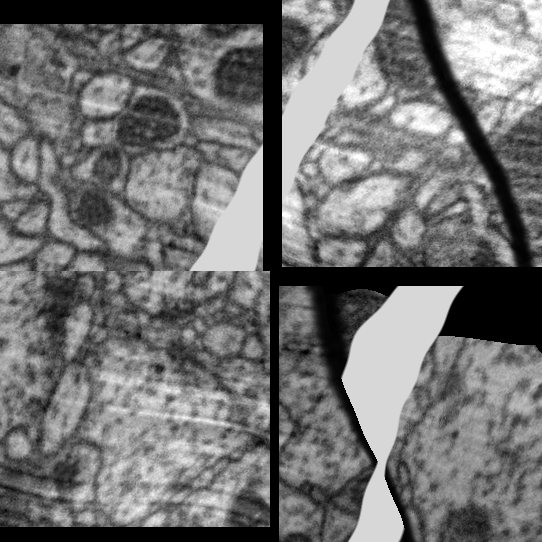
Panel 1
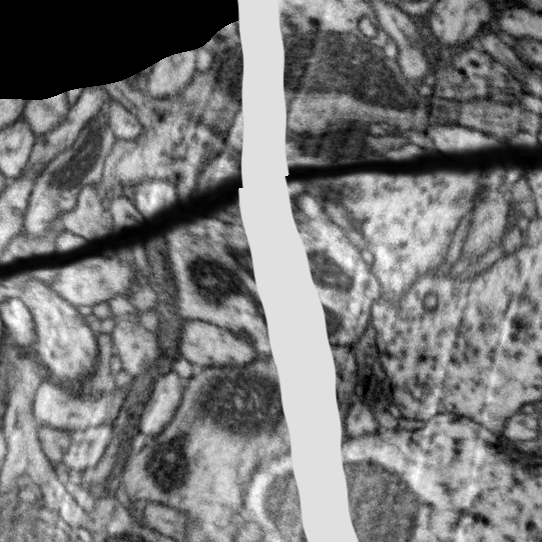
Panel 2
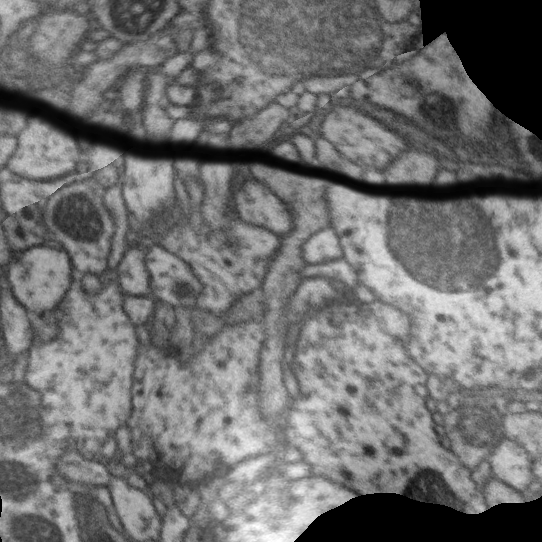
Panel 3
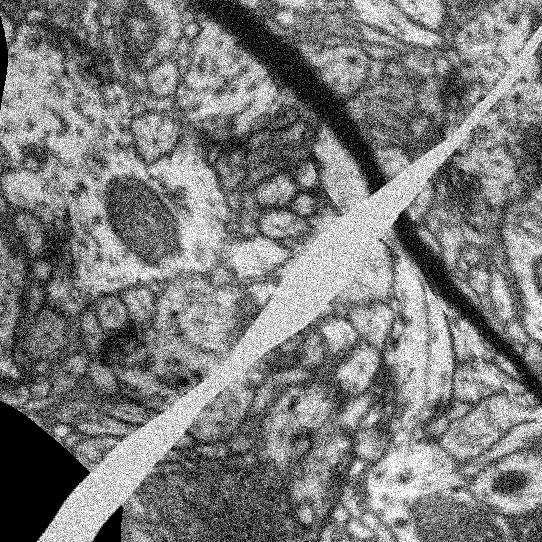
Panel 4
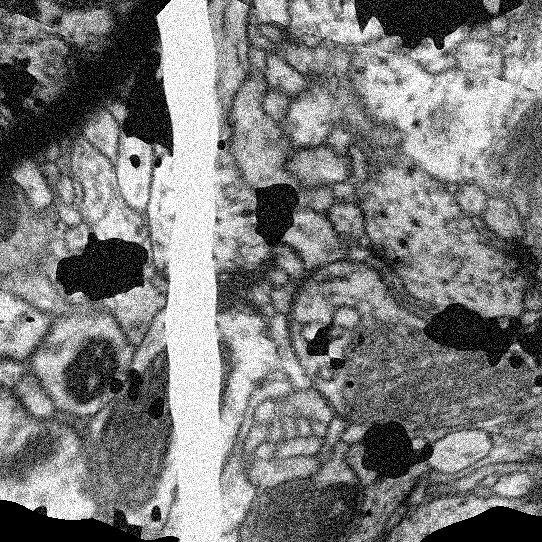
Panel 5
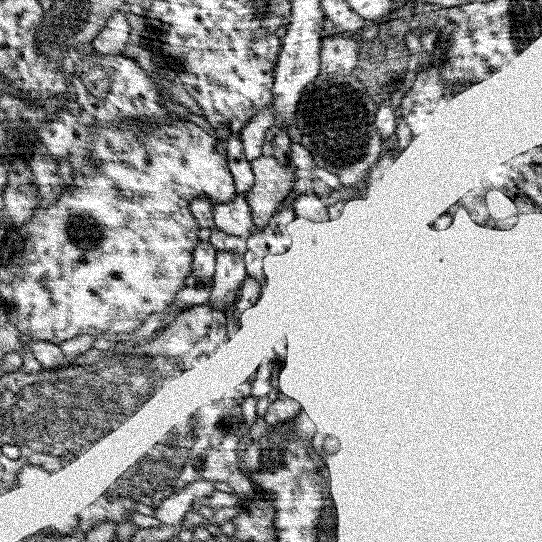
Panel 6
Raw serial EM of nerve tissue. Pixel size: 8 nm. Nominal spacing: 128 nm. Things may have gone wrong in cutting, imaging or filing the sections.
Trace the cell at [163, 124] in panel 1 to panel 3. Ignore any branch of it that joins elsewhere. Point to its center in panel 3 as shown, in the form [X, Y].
[76, 216]

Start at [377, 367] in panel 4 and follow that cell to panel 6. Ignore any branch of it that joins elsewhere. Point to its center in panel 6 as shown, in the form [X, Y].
[231, 270]

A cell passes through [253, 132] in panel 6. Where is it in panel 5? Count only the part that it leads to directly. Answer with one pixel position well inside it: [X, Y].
[278, 73]

